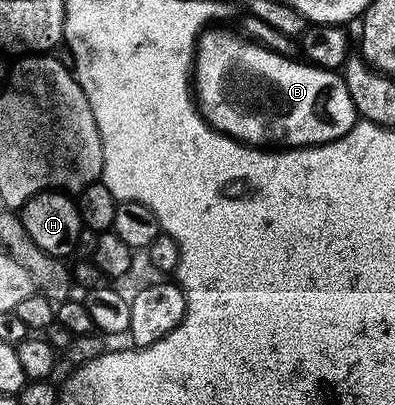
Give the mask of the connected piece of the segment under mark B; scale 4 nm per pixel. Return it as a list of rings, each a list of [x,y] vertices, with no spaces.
[[[208,28],[199,35],[196,44],[196,60],[194,63],[194,97],[200,107],[200,112],[204,118],[216,130],[229,134],[230,137],[236,138],[239,142],[246,142],[250,146],[259,146],[261,148],[295,148],[297,146],[321,146],[323,142],[333,142],[342,136],[346,136],[346,132],[350,132],[352,125],[358,121],[358,115],[354,102],[350,98],[350,92],[344,83],[343,77],[337,71],[324,70],[321,66],[313,66],[304,60],[295,58],[287,58],[278,52],[274,52],[270,48],[261,46],[259,42],[251,37],[245,36],[243,33],[235,34],[232,30],[212,30],[216,28]]]

